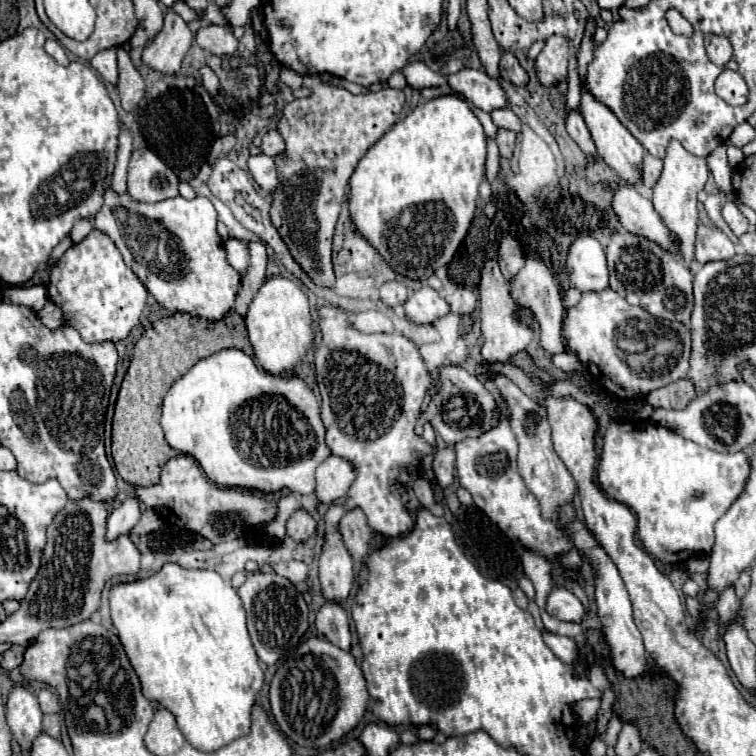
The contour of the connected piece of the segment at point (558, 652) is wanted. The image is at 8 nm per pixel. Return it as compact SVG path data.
M542 631L542 639L546 641L546 645L552 649L552 653L556 657L560 657L562 661L566 663L572 663L578 655L578 649L576 649L576 641L570 639L570 637L562 637L562 635L556 635L556 633L548 633L548 631Z

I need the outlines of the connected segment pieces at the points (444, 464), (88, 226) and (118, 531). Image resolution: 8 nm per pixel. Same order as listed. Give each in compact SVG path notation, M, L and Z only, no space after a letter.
M438 449L438 453L434 455L432 469L434 469L436 483L442 489L450 487L454 481L454 461L456 461L456 455L452 449Z
M80 219L80 221L74 225L72 233L70 233L70 237L72 237L72 243L84 241L84 239L90 235L90 231L92 231L92 223L90 223L88 219Z
M128 497L120 507L112 509L106 523L106 541L112 541L120 535L128 535L140 519L140 503L134 497Z

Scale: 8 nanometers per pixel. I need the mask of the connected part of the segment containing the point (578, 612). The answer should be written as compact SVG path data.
M554 587L552 593L548 595L548 603L546 603L546 611L566 623L580 623L584 617L584 607L578 601L578 597L574 597L572 591L564 589L564 587Z

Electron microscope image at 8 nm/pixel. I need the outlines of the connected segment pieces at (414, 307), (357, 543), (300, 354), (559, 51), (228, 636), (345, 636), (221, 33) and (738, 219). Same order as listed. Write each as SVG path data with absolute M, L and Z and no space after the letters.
M422 287L414 291L404 303L406 317L418 325L430 325L436 319L450 313L450 305L430 287Z
M350 509L342 521L340 521L340 533L342 533L342 541L348 547L350 555L354 557L356 563L362 563L362 559L368 555L370 551L370 537L372 537L372 529L366 523L366 515L362 513L362 509Z
M282 275L264 281L248 309L246 327L256 361L262 369L266 369L266 373L282 375L292 371L308 355L308 351L316 347L316 331L312 327L308 297L292 279Z
M550 37L546 41L544 49L540 51L540 55L536 57L536 63L534 63L538 81L544 87L554 87L568 77L568 67L566 67L568 53L570 53L568 39Z
M176 563L164 565L156 575L116 585L110 591L110 611L118 637L140 679L146 699L160 703L176 717L176 725L192 747L216 751L250 733L252 707L264 685L264 671L246 631L246 613L232 585L216 571L184 569Z
M324 603L316 615L316 629L330 643L348 651L350 649L350 629L348 615L338 603Z
M206 25L198 31L196 41L202 49L210 51L212 55L232 55L238 47L238 39L224 27L218 25Z
M728 201L728 203L724 205L724 209L722 209L722 217L724 217L724 221L728 223L728 227L732 229L732 233L734 233L736 237L744 235L744 233L750 229L748 219L738 211L736 203L732 203L732 201Z

